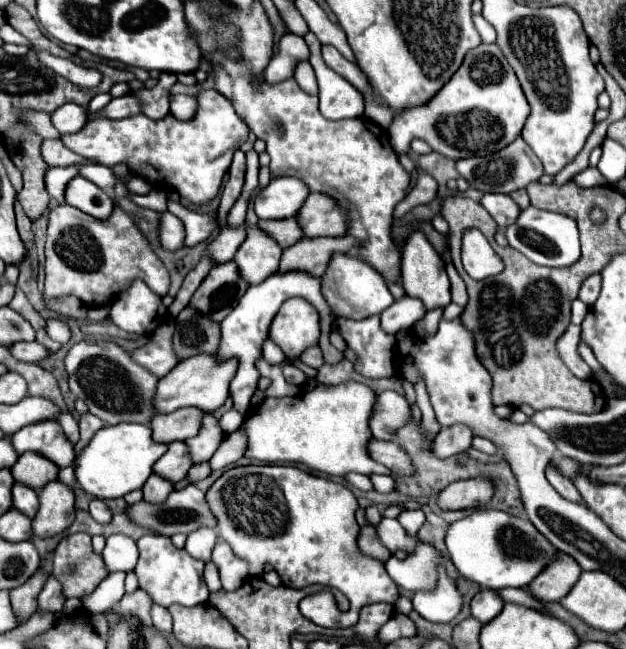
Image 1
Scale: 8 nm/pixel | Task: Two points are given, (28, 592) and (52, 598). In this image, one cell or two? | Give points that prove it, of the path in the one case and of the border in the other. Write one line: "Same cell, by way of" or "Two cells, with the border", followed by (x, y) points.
Two cells, with the border (38, 611), (37, 597), (38, 594), (41, 592), (41, 587), (43, 587), (43, 585), (45, 584), (45, 579), (48, 579), (50, 572)

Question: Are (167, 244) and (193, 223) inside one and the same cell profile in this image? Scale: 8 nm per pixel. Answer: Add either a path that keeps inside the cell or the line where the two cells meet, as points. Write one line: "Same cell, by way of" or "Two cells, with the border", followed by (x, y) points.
Two cells, with the border (167, 211), (171, 212), (174, 216), (176, 216), (177, 219), (180, 219), (180, 222), (182, 222), (183, 224), (185, 232), (183, 247)

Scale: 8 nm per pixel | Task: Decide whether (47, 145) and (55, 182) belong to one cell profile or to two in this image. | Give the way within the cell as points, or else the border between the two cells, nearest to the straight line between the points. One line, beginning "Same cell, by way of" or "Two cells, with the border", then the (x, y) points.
Two cells, with the border (47, 167), (77, 165)

